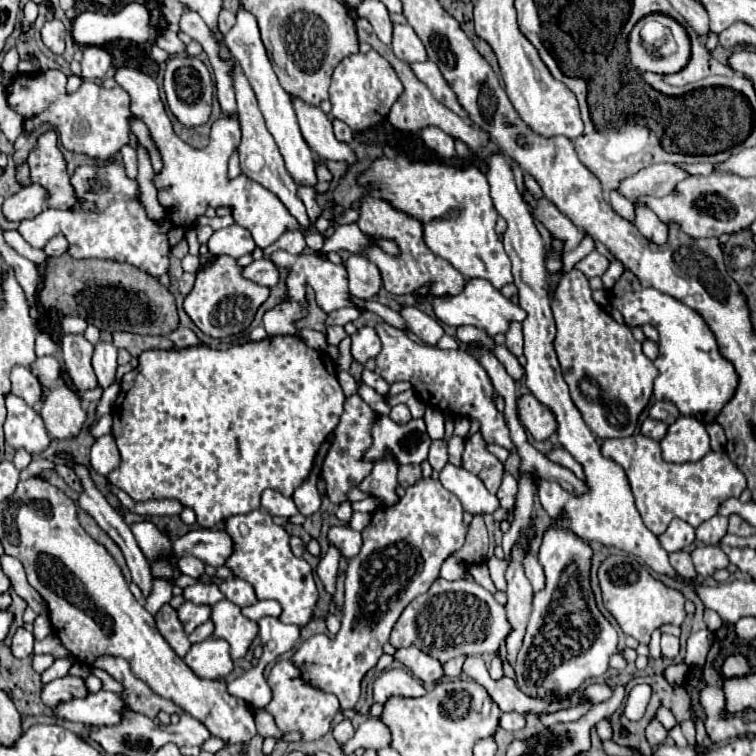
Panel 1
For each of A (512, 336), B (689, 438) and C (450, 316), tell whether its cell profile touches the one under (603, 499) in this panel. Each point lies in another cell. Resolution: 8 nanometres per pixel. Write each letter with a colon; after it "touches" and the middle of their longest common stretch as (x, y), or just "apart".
A: touches (522, 337)
B: apart
C: touches (525, 313)

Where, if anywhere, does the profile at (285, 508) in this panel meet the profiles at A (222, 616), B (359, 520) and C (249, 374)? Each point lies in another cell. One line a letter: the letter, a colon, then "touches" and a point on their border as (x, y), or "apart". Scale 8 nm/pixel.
A: apart
B: apart
C: touches (273, 489)

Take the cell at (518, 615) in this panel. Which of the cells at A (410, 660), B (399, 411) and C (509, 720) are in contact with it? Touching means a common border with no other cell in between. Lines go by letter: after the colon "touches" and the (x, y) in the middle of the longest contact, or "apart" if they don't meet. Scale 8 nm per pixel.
A: apart
B: apart
C: apart

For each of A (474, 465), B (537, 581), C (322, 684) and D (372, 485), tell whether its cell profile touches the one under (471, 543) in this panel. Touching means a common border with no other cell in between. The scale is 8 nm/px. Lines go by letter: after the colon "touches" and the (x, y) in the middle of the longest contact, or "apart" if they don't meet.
A: apart
B: apart
C: touches (463, 542)
D: apart

